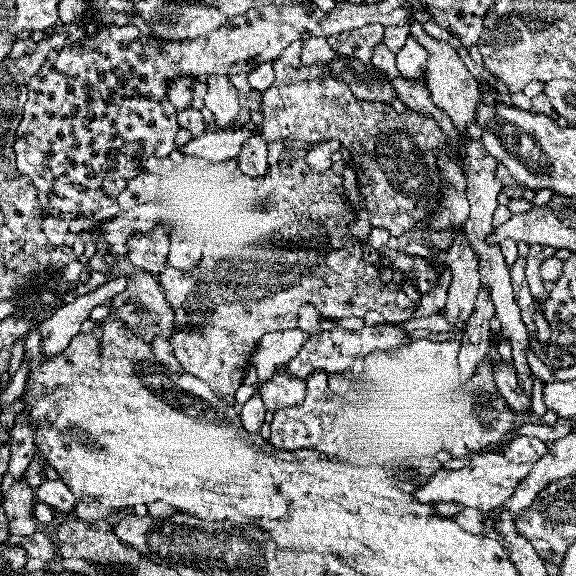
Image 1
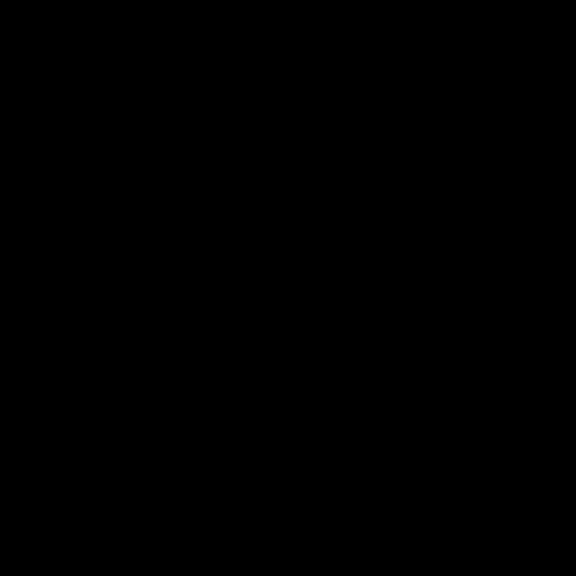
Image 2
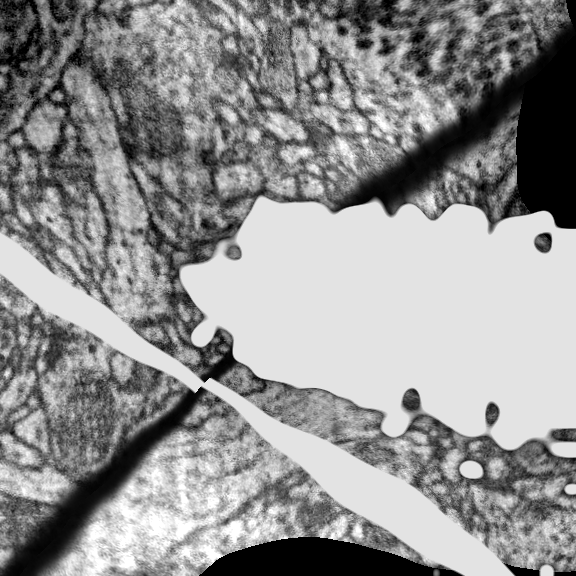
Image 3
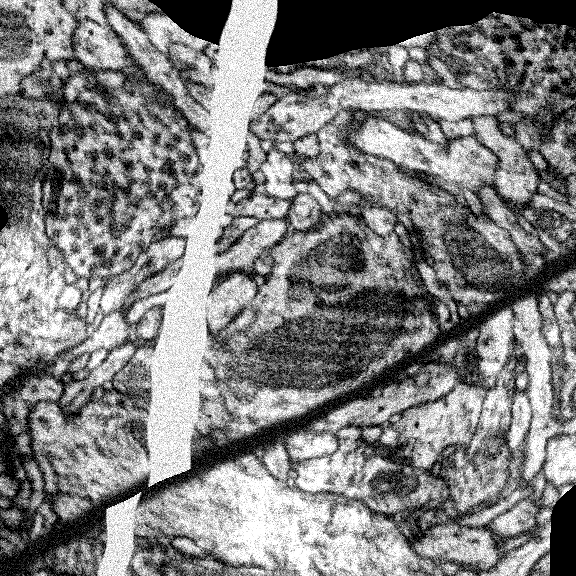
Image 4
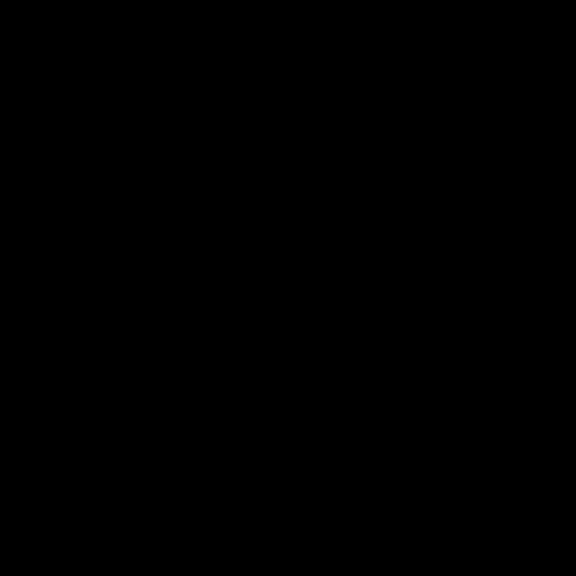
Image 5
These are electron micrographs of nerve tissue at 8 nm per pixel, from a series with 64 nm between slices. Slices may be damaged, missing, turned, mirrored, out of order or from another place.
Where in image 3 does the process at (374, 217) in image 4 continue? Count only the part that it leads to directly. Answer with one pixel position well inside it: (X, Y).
(246, 178)

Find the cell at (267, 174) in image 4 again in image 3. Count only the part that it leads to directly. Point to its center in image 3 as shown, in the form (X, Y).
(305, 56)

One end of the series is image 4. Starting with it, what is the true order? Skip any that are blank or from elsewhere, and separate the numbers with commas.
4, 1, 3

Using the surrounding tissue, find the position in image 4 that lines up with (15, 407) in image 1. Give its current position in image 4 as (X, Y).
(38, 469)

